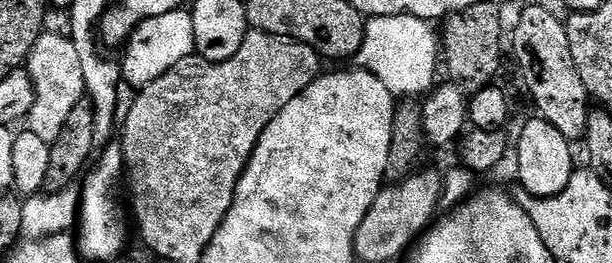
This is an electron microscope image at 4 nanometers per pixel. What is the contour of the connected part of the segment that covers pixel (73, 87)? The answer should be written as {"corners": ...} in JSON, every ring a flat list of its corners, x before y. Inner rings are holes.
{"corners":[[44,33,40,35,37,45,33,45,31,56,25,64,25,70,35,86,29,130,37,133,41,141,52,144,57,137,61,137,61,129,65,129,65,121,69,121,69,113,73,113,78,103,84,102,86,92,84,66,84,56,77,53,75,42,66,34]]}

